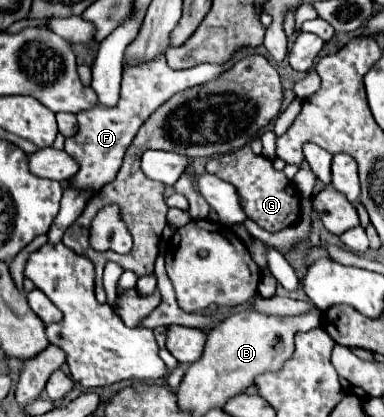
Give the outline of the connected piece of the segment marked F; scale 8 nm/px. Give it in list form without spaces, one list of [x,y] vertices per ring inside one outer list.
[[[160,55],[158,61],[150,61],[150,63],[136,65],[136,67],[126,67],[124,79],[122,79],[120,101],[114,109],[96,105],[90,111],[82,111],[76,115],[78,117],[78,133],[74,137],[68,137],[66,147],[64,147],[66,153],[70,157],[74,157],[80,165],[80,171],[74,175],[74,181],[70,181],[70,185],[82,187],[82,189],[92,187],[98,191],[100,187],[110,183],[110,179],[114,179],[114,175],[118,173],[118,169],[122,165],[122,157],[124,157],[126,149],[130,147],[136,131],[148,119],[150,113],[154,113],[172,95],[186,91],[190,87],[208,83],[208,81],[214,81],[224,71],[226,69],[216,63],[200,63],[200,65],[184,69],[184,71],[174,71],[166,65],[164,55]]]

